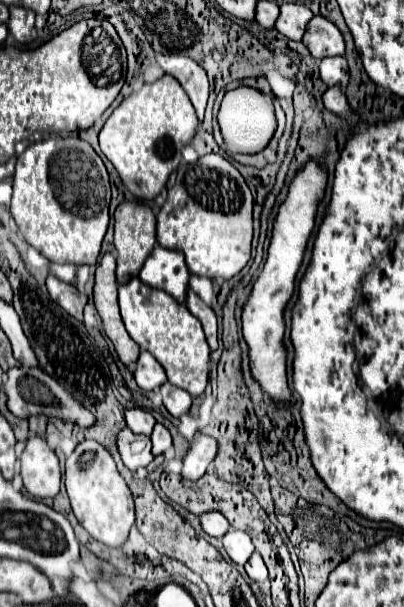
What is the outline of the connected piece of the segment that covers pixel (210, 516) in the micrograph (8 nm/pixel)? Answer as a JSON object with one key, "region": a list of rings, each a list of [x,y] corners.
{"region":[[[218,511],[200,513],[200,525],[212,537],[222,537],[228,531],[228,527],[230,527],[230,523],[226,521],[226,517],[222,513],[218,513]]]}

